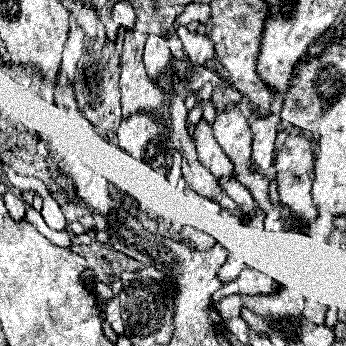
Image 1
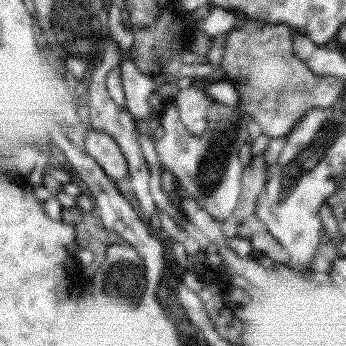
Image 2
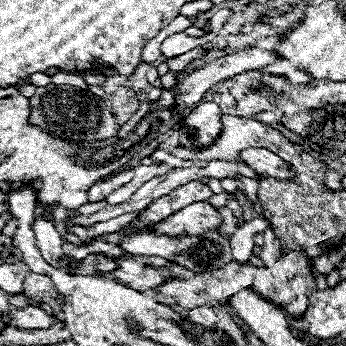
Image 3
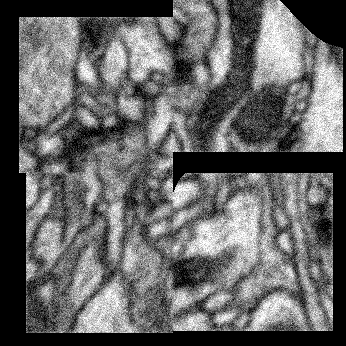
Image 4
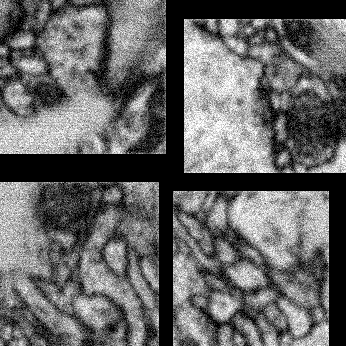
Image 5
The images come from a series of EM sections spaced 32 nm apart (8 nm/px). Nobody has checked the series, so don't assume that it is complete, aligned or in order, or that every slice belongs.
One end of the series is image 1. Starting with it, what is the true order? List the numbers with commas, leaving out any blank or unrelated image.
1, 3, 5, 4, 2

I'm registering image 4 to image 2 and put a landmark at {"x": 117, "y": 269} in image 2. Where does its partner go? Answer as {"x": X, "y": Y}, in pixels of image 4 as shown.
{"x": 256, "y": 136}

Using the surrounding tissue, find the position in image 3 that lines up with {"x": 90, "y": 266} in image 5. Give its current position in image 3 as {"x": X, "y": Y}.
{"x": 252, "y": 132}

